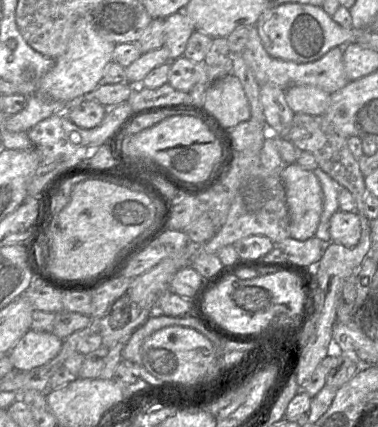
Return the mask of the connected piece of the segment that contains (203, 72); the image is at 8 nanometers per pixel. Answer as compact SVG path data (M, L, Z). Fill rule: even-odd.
M232 55L216 66L209 66L205 61L194 62L181 56L170 62L167 83L178 91L189 93L198 83L212 84L216 80L232 74L232 68Z

